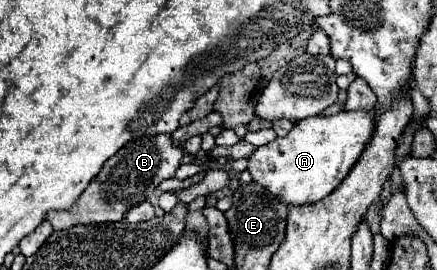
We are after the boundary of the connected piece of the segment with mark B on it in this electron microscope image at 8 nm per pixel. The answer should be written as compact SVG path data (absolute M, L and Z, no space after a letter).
M155 135L155 137L139 137L129 141L125 147L117 151L111 159L105 161L103 169L91 179L89 187L81 193L75 205L67 211L49 211L47 221L53 225L55 231L67 229L71 225L89 225L89 223L107 223L107 221L121 221L129 207L145 201L157 189L163 179L171 179L181 163L183 149L175 147L169 135Z

